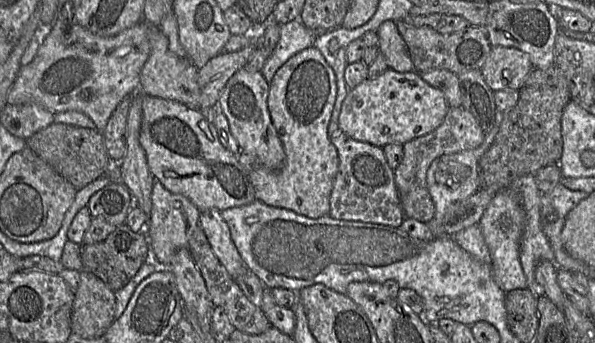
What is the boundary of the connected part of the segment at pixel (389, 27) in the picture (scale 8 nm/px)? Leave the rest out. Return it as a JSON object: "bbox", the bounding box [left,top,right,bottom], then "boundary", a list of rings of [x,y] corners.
{"bbox":[377,21,414,73],"boundary":[[[394,21],[383,22],[377,30],[379,51],[385,57],[389,69],[400,73],[414,71],[407,44]]]}

